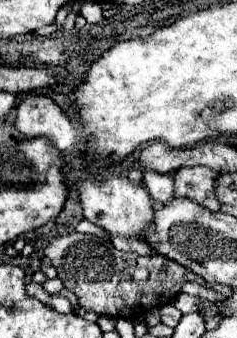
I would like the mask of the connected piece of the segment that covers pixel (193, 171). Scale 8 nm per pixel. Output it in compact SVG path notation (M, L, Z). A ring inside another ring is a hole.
M183 167L175 171L175 197L187 197L211 211L219 211L219 201L215 197L215 181L221 173L209 167Z

